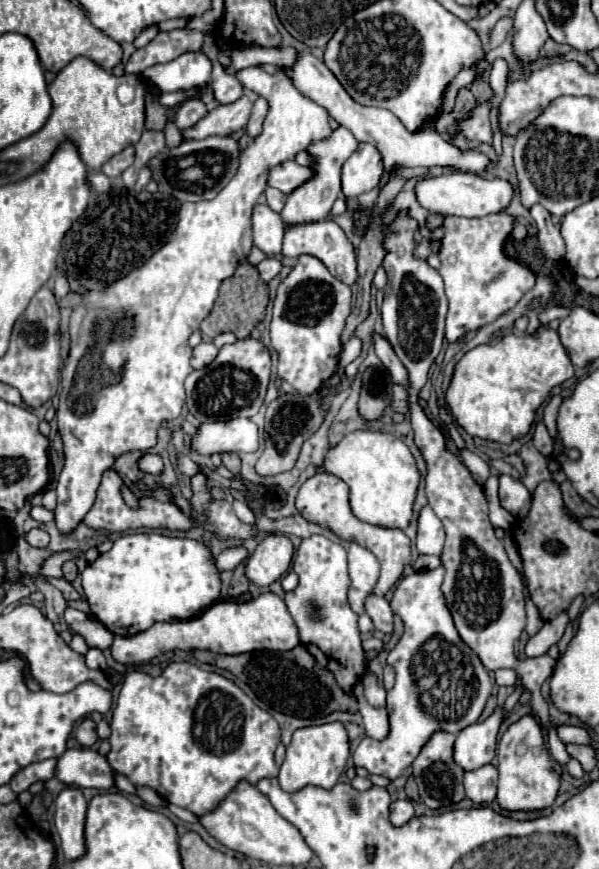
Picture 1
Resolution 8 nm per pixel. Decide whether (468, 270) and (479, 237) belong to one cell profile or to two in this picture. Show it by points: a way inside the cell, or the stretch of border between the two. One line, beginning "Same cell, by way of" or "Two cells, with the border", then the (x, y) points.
Same cell, by way of (471, 255)

